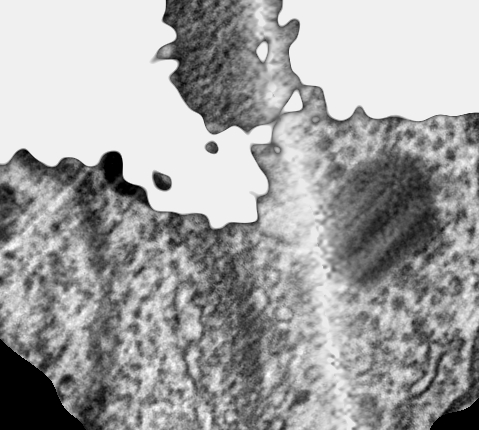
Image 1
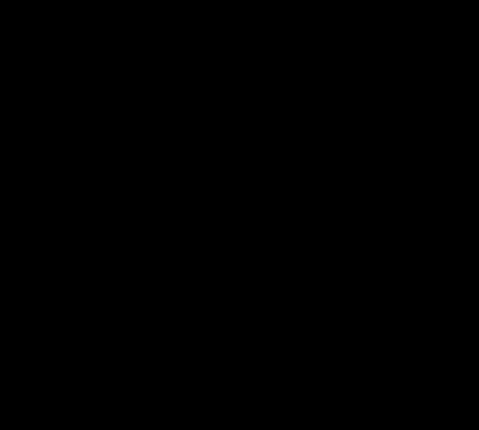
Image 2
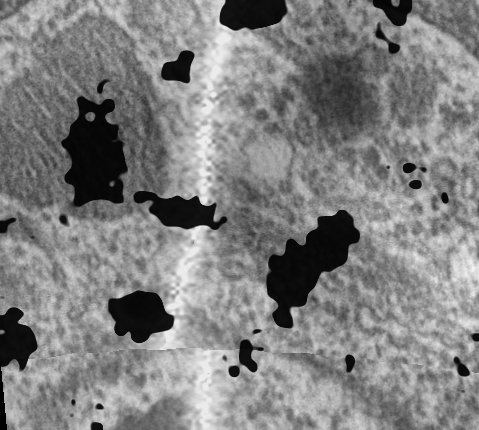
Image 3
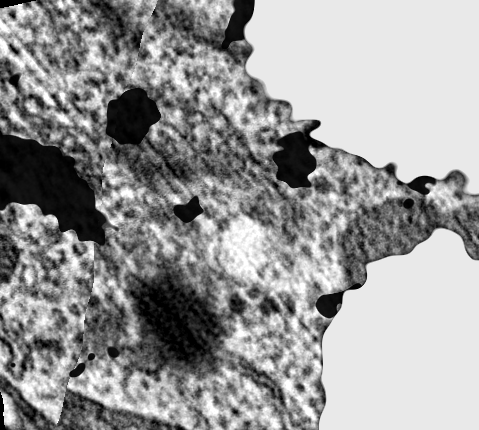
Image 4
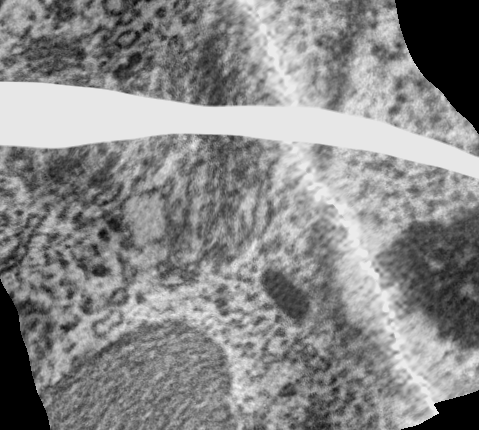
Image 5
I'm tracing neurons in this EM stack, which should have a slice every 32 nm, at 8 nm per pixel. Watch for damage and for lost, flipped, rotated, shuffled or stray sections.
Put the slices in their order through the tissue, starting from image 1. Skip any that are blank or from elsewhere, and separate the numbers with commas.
1, 4, 3, 5

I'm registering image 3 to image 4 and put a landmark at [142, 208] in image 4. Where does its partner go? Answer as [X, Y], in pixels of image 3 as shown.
[365, 209]

